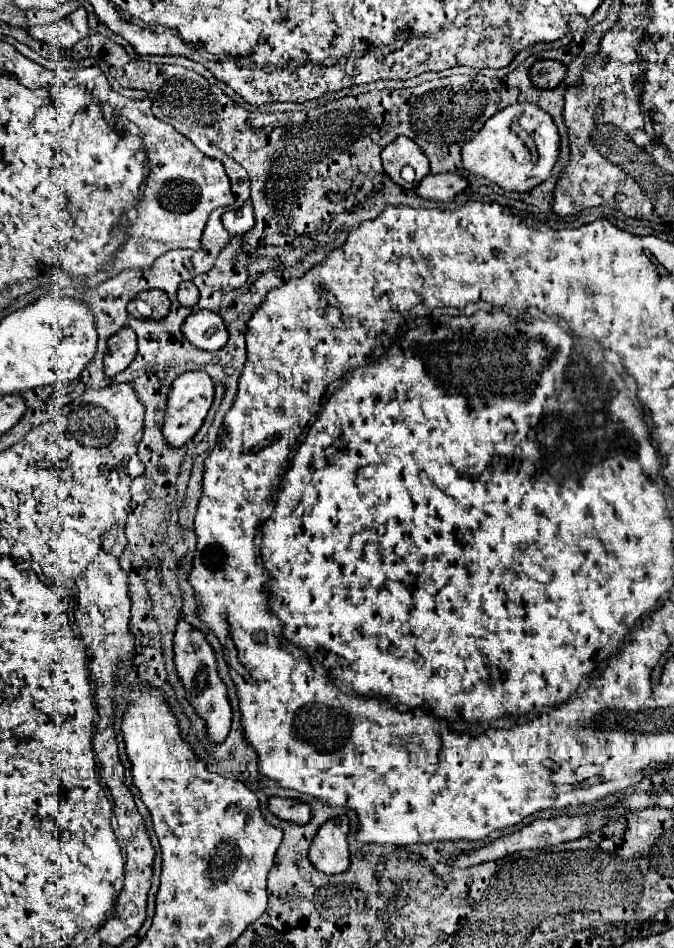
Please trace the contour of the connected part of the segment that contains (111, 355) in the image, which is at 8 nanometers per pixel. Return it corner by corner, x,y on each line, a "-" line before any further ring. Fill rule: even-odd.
123,327
107,341
107,353
103,361
105,375
115,377
117,373
121,373
131,365
135,355
137,355
137,335
129,327

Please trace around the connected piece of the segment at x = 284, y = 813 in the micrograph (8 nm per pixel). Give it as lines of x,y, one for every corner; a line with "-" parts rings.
271,797
269,799
269,811
283,819
283,821
291,821
297,825
305,825
309,821
309,807
301,801
295,799
283,799
283,797

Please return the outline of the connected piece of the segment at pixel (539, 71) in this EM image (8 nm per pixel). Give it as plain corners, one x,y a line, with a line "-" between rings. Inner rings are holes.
537,61
531,67
529,77
535,83
535,87
557,87
563,81
565,73
567,67
561,61

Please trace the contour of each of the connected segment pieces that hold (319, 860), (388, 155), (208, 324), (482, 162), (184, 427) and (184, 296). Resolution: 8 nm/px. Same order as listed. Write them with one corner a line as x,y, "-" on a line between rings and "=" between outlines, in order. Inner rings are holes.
341,819
341,825
333,821
321,825
309,847
309,861
317,871
337,875
349,867
347,831
349,831
347,819
=
397,137
393,143
389,143
383,151
381,151
381,161
383,161
383,169
385,173
401,187
407,189
415,189
419,185
419,181
429,175
429,159
425,157
425,153
409,139
409,137
-
405,165
411,165
417,173
413,183
407,183
401,179
401,169
=
195,311
195,313
191,313
185,319
181,331
183,331
183,337
193,347
205,349
205,351
217,351
229,339
229,333
223,325
223,319
213,311
=
515,103
515,105
509,105
503,111
495,113
483,125
483,129
469,143
463,145
461,157
463,157
463,167
467,171
497,183
505,191
531,191
533,187
537,187
551,175
551,171
559,159
559,143
561,143
561,137
559,137
557,125
553,123
551,115
547,115
547,111
543,111
541,107
531,105
531,103
=
187,371
179,375
167,395
167,407
165,407
165,423
163,423
163,437
169,447
183,447
187,441
195,437
195,433
201,429
203,419
213,403
213,381
203,371
=
187,281
187,283
181,283
179,285
179,293
177,293
177,299
183,307
195,307
197,301
199,301
199,289

